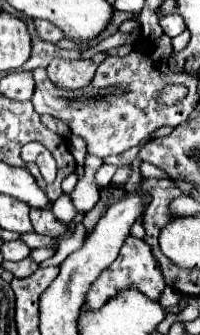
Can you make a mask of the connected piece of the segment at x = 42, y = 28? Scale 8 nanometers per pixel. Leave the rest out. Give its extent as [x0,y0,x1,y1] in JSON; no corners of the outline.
[34,20,64,42]

